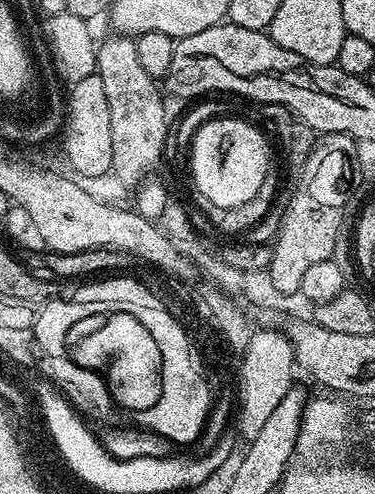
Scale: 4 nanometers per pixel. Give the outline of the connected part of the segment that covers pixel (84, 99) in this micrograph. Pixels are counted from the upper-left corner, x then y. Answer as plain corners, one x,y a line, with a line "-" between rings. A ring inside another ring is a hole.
98,73
85,76
85,80
74,83
66,95
66,122
61,139
67,162
79,174
87,178
99,178
112,173
113,136
109,129
109,100
105,100
105,88

